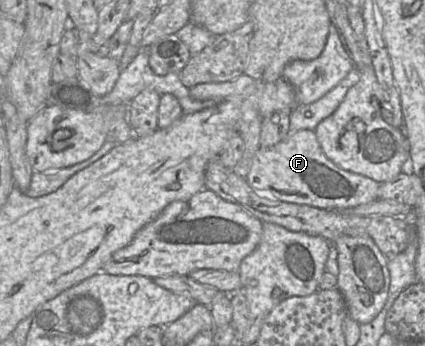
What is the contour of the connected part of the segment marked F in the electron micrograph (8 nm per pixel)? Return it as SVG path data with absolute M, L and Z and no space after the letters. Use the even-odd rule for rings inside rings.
M314 130L291 132L284 140L268 148L260 148L252 158L245 176L248 184L257 192L280 201L304 204L327 210L353 208L377 199L379 183L369 177L344 170L324 154Z

